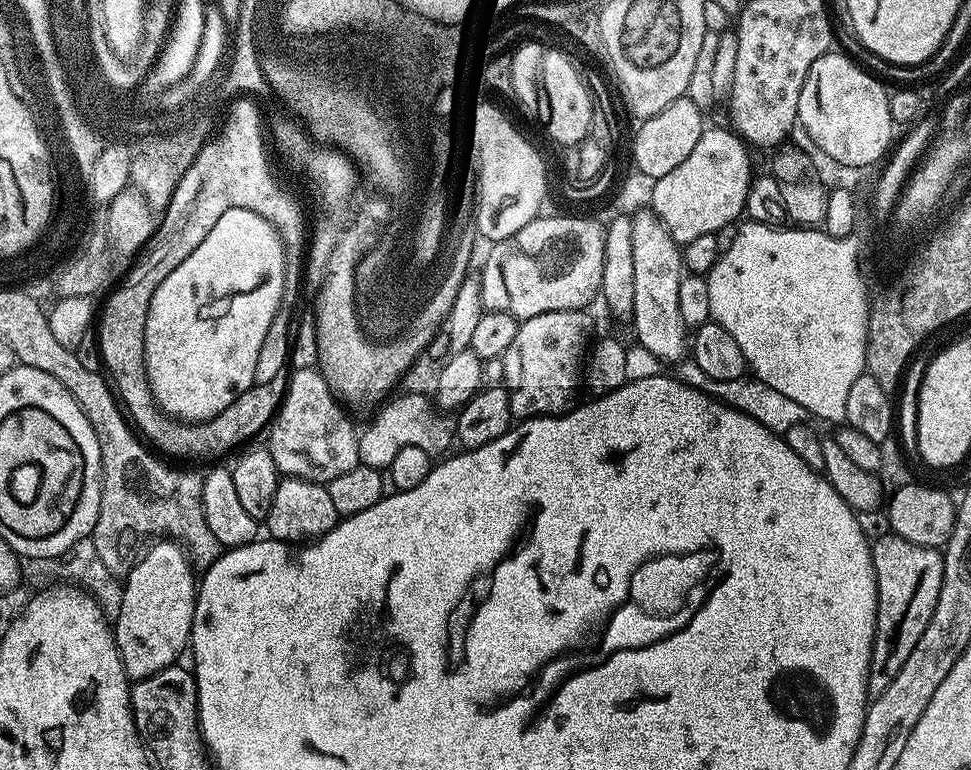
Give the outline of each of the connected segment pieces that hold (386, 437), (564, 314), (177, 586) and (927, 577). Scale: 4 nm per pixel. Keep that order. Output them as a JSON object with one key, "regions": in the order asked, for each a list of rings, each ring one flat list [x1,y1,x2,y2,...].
{"regions":[[[418,392,399,395,393,395,387,402,381,403,378,408,380,413,373,418,372,425,359,433,361,465,384,470,390,462,394,462,394,454,398,454,402,446,422,446,422,450,439,454,444,451,447,453,447,448,454,444,453,425,434,416,435,411,427,395]],[[571,308,570,310,554,310,546,314,538,314,529,320,519,321,514,342,504,351,503,387,508,389,510,410,513,417,520,420,531,420,534,416,562,416,573,407,572,395,576,392,576,384,582,380,582,365,590,348,588,335,592,332,592,320,587,311]],[[164,538,153,544,156,545,141,560,139,557,128,569,126,579,123,581,121,613,114,621,116,645,124,663,124,671,132,678,152,676,164,668,173,667,179,661,176,659,183,652,185,655,192,639,198,580,197,577,192,577,194,568,190,563,190,557,179,543,173,542,171,539]],[[886,532,877,541,874,540,871,549,876,578,876,629,868,667,867,695,875,698,882,694,882,690,886,690,886,686,890,686,890,682,894,682,902,662,910,658,910,650,914,650,918,638,922,638,922,630,926,630,940,597,940,587,944,581,944,562,943,555,937,549,906,542,892,532]]]}

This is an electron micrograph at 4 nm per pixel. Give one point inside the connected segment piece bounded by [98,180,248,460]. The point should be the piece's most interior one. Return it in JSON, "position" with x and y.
{"position":[122,322]}

